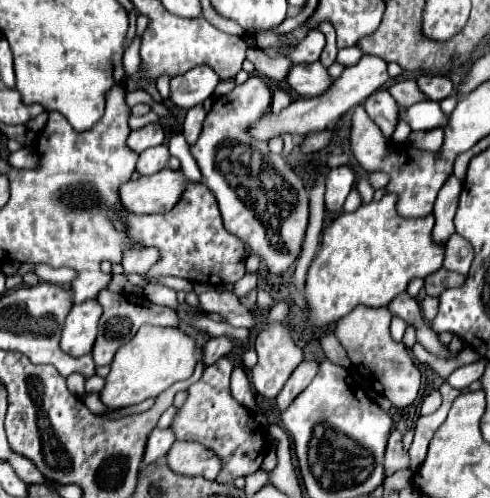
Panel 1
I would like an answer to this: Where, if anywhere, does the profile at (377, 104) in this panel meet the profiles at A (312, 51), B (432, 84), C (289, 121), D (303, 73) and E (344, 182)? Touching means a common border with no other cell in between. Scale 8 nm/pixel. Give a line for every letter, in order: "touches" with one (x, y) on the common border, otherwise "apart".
A: apart
B: apart
C: touches (371, 94)
D: apart
E: apart

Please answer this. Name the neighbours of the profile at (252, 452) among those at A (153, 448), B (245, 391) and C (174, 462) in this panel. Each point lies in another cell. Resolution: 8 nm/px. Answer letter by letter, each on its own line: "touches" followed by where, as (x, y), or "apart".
A: touches (173, 432)
B: touches (232, 395)
C: touches (208, 448)

